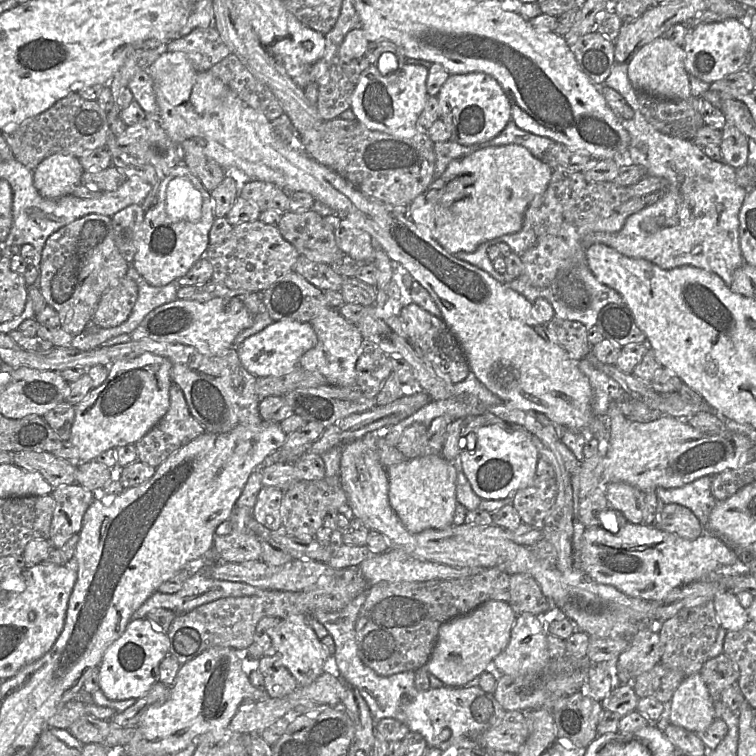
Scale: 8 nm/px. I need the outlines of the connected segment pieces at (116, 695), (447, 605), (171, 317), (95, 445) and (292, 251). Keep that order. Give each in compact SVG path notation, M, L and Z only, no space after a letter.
M149 619L130 620L121 636L104 652L100 669L100 688L110 700L139 699L159 681L159 666L169 650L169 638Z
M497 567L464 578L413 582L380 582L368 586L368 597L356 620L358 653L380 676L416 671L429 661L439 627L488 600L509 602L510 574Z
M217 297L208 301L175 299L148 313L130 334L131 340L144 339L180 343L206 356L221 355L234 347L236 337L254 322L254 315L238 297Z
M144 353L134 359L118 360L109 370L106 380L97 388L92 388L88 395L75 406L75 418L69 442L78 450L79 462L95 460L102 452L136 444L147 434L166 414L170 406L171 363L168 359Z
M256 220L233 226L230 235L220 244L209 246L203 257L206 257L212 265L212 281L232 290L262 293L279 278L293 271L293 266L299 256L296 248L282 237L277 226L264 224Z

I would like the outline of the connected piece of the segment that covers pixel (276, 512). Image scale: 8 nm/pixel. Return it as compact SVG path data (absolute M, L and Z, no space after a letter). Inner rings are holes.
M263 486L252 508L253 518L271 531L279 529L282 525L280 507L284 491L277 487Z

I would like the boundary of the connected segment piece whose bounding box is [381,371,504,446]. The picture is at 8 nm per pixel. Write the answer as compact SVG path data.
M470 371L461 382L454 384L454 397L442 400L431 400L414 414L396 425L382 431L383 439L396 446L403 431L413 423L421 423L429 427L439 416L450 416L452 419L469 415L485 414L487 407L504 403L501 398L485 387Z

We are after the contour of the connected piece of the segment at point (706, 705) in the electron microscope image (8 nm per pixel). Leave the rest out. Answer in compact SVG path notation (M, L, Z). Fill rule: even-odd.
M700 672L685 677L666 705L671 724L695 733L705 730L717 717Z

